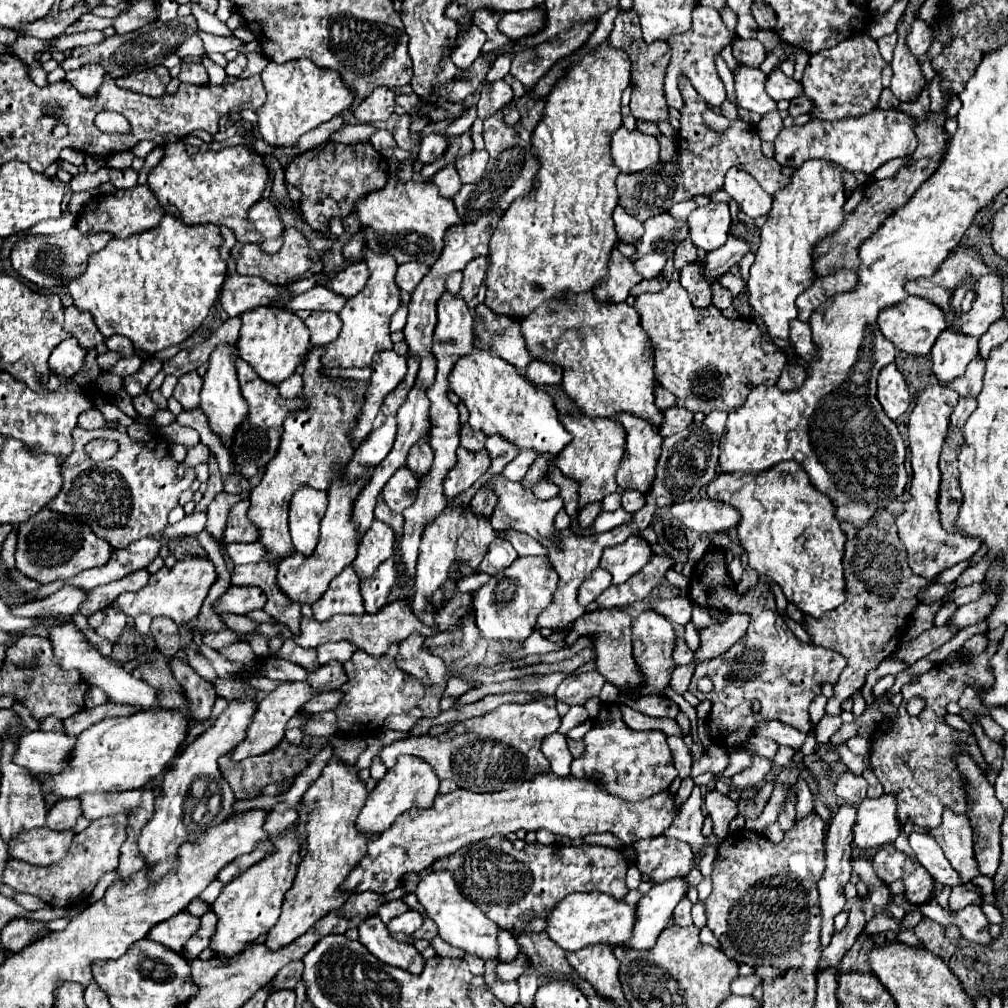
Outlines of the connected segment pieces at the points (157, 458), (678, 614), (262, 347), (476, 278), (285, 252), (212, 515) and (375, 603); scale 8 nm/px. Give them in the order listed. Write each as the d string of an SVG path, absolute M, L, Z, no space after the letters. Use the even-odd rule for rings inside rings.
M80 427L74 429L72 437L74 451L62 463L64 487L48 503L48 507L52 511L78 517L114 549L124 549L134 539L162 531L168 525L168 513L178 505L180 493L196 479L194 469L186 469L182 481L176 477L174 469L178 463L170 457L170 447L162 437L156 437L148 443L136 443L128 437L128 433L120 433L116 429L86 431ZM100 437L118 441L118 453L104 463L92 461L84 451L88 441Z
M672 597L672 599L654 599L652 609L664 615L668 621L686 625L692 617L692 603L686 597Z
M256 307L242 315L240 339L236 347L238 347L238 355L244 361L248 361L264 381L278 385L296 371L300 361L310 351L310 333L298 315L288 313L282 307L278 309Z
M476 257L474 261L470 261L468 267L464 269L464 281L462 281L462 289L460 289L458 297L462 297L468 303L478 293L482 281L486 277L486 269L488 269L486 257Z
M288 227L284 231L284 245L280 249L280 253L264 253L258 245L252 245L252 243L236 243L234 249L232 249L232 257L236 261L236 271L240 275L254 275L254 277L262 277L264 281L272 283L272 285L288 285L292 281L298 281L302 277L308 277L322 271L322 265L320 265L320 257L318 253L308 245L306 237L294 229L294 227Z
M222 491L222 493L210 503L210 507L208 507L208 521L206 521L206 527L212 529L212 531L206 531L206 533L210 533L210 535L218 541L218 549L220 549L220 553L222 553L222 557L224 557L224 563L226 563L226 569L228 569L230 575L234 573L234 565L232 565L232 561L228 561L228 555L224 553L226 543L224 543L224 539L222 539L222 531L220 531L220 529L224 529L232 505L236 505L240 499L242 499L240 495L228 495L228 493Z
M390 557L388 561L384 561L384 565L380 565L380 569L376 569L372 577L360 581L360 593L364 597L366 613L376 613L380 607L386 605L386 597L394 587L394 583L396 583L396 567L394 559Z

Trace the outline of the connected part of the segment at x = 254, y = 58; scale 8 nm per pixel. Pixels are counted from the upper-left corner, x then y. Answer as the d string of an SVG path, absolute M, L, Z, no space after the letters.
M248 53L248 65L246 69L240 73L238 79L244 79L244 77L250 77L250 75L258 75L266 65L268 65L268 59L264 55L254 55L254 53Z

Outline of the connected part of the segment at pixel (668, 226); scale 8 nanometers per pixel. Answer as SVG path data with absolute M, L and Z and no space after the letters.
M670 213L656 215L644 221L644 235L636 241L636 255L632 259L644 257L650 251L660 251L664 255L672 255L676 245L688 237L686 221L674 219Z

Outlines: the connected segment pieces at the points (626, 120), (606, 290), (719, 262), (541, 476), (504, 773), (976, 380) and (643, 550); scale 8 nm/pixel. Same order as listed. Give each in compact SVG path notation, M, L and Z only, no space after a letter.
M630 89L626 91L626 95L624 95L624 99L622 99L622 125L626 127L626 129L636 129L636 119L632 117L632 113L630 113L630 109L628 109L628 95L630 93Z
M612 249L608 261L608 277L592 287L592 293L598 301L622 303L630 295L630 289L640 281L642 277L634 271L632 261L626 259L618 249Z
M730 235L730 239L716 251L710 251L704 261L702 261L702 269L706 275L706 281L714 281L716 277L720 277L722 273L726 273L730 267L734 267L746 253L750 251L748 243L744 239L738 239L734 235Z
M584 413L564 415L564 417L560 417L560 421L562 421L564 429L572 435L570 445L566 445L558 457L552 457L548 453L538 455L530 467L530 471L522 479L522 485L526 489L532 489L534 483L547 479L548 466L553 464L566 477L580 483L580 507L584 507L592 501L602 501L606 495L614 493L618 487L616 485L616 471L618 471L620 459L626 449L624 427L614 419L600 419L600 417L594 419L594 417L586 417Z
M550 695L530 703L504 703L484 717L452 725L438 737L420 735L394 741L384 747L378 757L382 757L386 767L392 767L398 755L416 755L432 765L438 779L452 779L458 787L470 791L496 791L550 771L550 763L542 755L540 743L558 731L558 727L560 715L556 711L556 699Z
M978 355L974 361L968 363L968 369L962 377L948 383L960 397L978 397L982 389L982 377L984 377L984 359Z
M632 535L616 547L606 547L600 567L612 575L612 585L620 585L638 573L650 561L650 557L652 549L648 541Z

